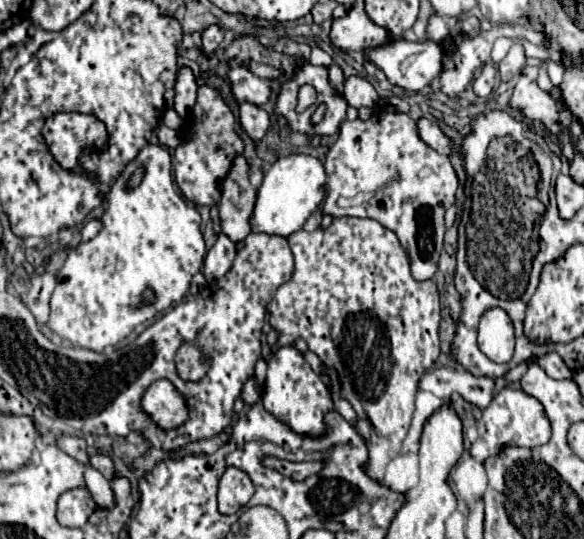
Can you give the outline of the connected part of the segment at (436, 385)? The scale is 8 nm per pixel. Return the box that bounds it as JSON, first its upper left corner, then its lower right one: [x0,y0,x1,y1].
[418,368,496,408]

